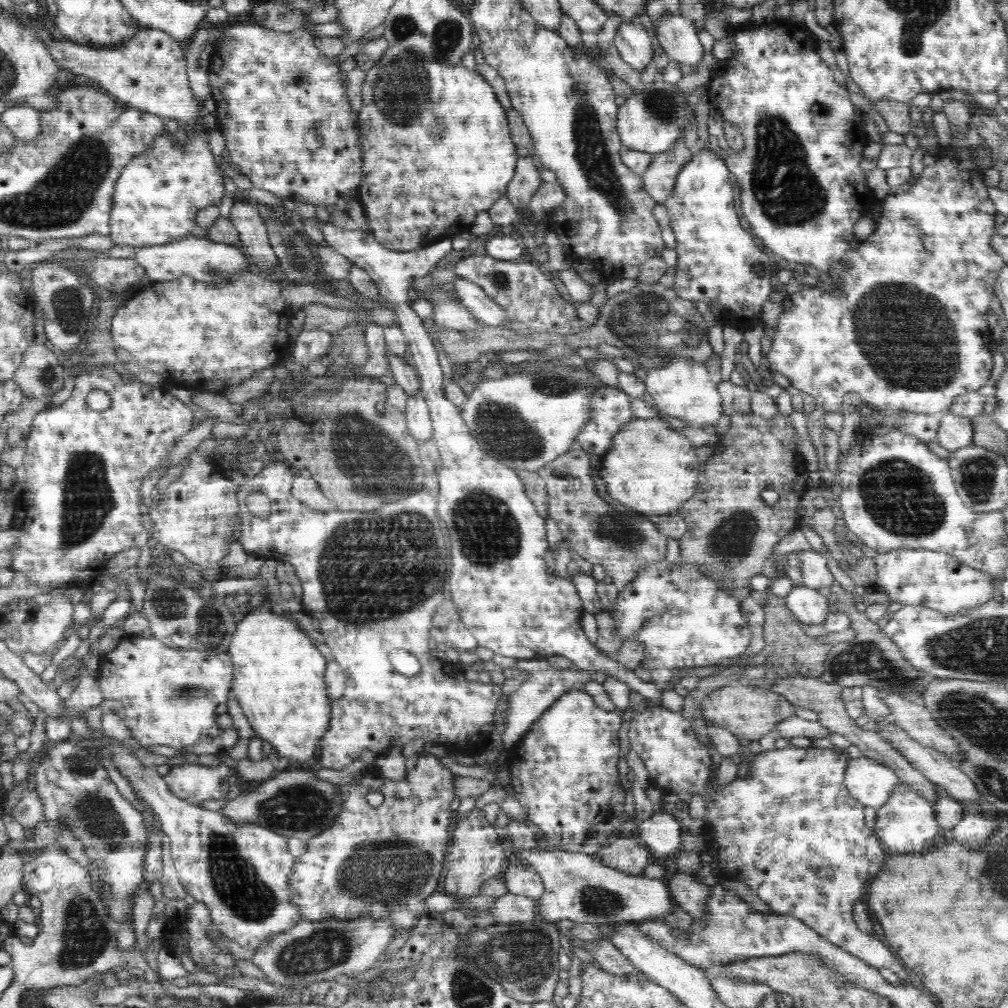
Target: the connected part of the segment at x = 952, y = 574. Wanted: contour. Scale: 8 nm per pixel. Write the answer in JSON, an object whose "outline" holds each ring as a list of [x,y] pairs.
{"outline":[[[898,549],[878,553],[874,559],[876,565],[876,582],[873,588],[890,597],[890,603],[900,602],[904,606],[922,606],[942,615],[954,615],[982,606],[994,597],[994,582],[988,573],[964,565],[953,556],[928,549]]]}

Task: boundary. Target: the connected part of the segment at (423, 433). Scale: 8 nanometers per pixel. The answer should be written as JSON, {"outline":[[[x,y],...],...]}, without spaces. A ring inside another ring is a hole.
{"outline":[[[421,394],[408,395],[408,401],[405,404],[405,419],[409,435],[412,435],[418,444],[433,438],[429,408]]]}

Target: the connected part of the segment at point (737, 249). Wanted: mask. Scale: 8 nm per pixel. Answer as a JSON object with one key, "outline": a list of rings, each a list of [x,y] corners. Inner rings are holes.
{"outline":[[[696,149],[696,152],[685,162],[676,178],[672,194],[666,200],[666,208],[670,215],[672,230],[675,234],[676,251],[678,260],[675,266],[673,289],[680,298],[688,299],[696,304],[698,311],[703,317],[712,316],[708,304],[720,304],[724,314],[734,314],[734,324],[740,329],[748,330],[762,324],[760,310],[762,304],[769,300],[772,292],[770,285],[770,269],[768,268],[771,254],[764,253],[754,242],[750,232],[740,225],[740,218],[734,205],[732,182],[730,172],[726,167],[725,160],[720,159],[711,150]],[[766,265],[767,268],[761,276],[756,275],[754,266]]]}

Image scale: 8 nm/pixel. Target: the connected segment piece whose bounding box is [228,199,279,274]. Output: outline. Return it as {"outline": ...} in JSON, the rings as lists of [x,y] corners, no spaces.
{"outline":[[[236,199],[228,218],[238,231],[239,246],[243,246],[246,253],[254,259],[253,267],[274,274],[272,268],[279,259],[269,242],[268,229],[258,207],[248,201]]]}

